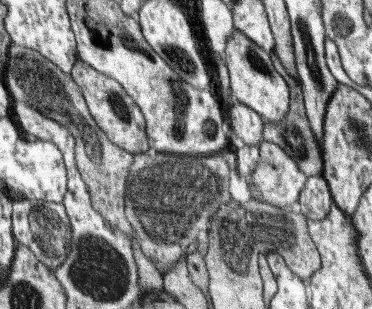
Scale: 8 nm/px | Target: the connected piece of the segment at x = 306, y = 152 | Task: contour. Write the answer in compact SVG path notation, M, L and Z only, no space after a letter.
M271 53L272 60L276 70L286 79L290 87L290 108L287 115L281 121L263 121L263 140L277 144L281 149L295 160L295 163L300 167L300 170L307 176L321 176L324 161L322 160L322 150L320 145L310 129L306 111L304 108L304 95L302 94L302 87L299 83L290 77L283 64L278 60L275 53Z

